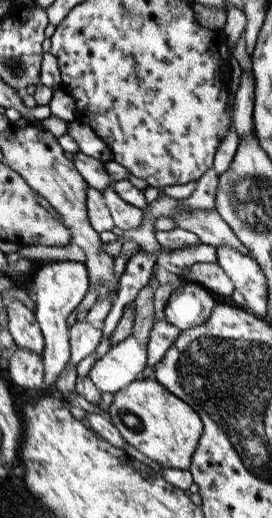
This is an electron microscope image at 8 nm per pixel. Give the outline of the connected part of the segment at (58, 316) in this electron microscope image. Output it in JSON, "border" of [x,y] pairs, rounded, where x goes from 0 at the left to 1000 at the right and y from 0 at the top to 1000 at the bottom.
{"border":[[[195,504],[140,510],[121,523],[121,548],[129,548],[129,595],[121,604],[147,627],[162,651],[158,691],[162,737],[176,761],[210,763],[206,737],[213,724],[257,699],[261,680],[250,649],[250,608],[294,587],[316,564],[324,564],[331,542],[324,523],[301,506],[283,504]]]}

